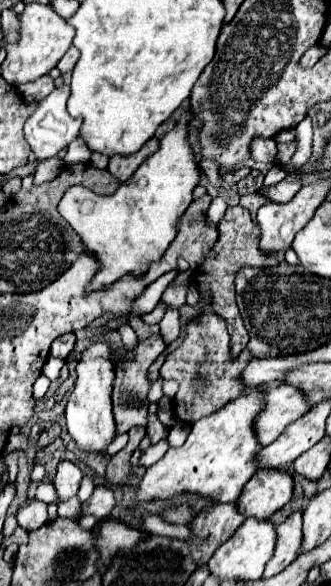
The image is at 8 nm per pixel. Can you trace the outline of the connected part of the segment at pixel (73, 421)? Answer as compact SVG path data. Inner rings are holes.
M97 342L83 352L83 358L77 364L75 388L65 408L67 432L71 434L73 442L87 454L95 454L95 456L103 454L103 448L107 448L117 436L117 428L111 412L111 388L113 388L111 350L107 344Z

